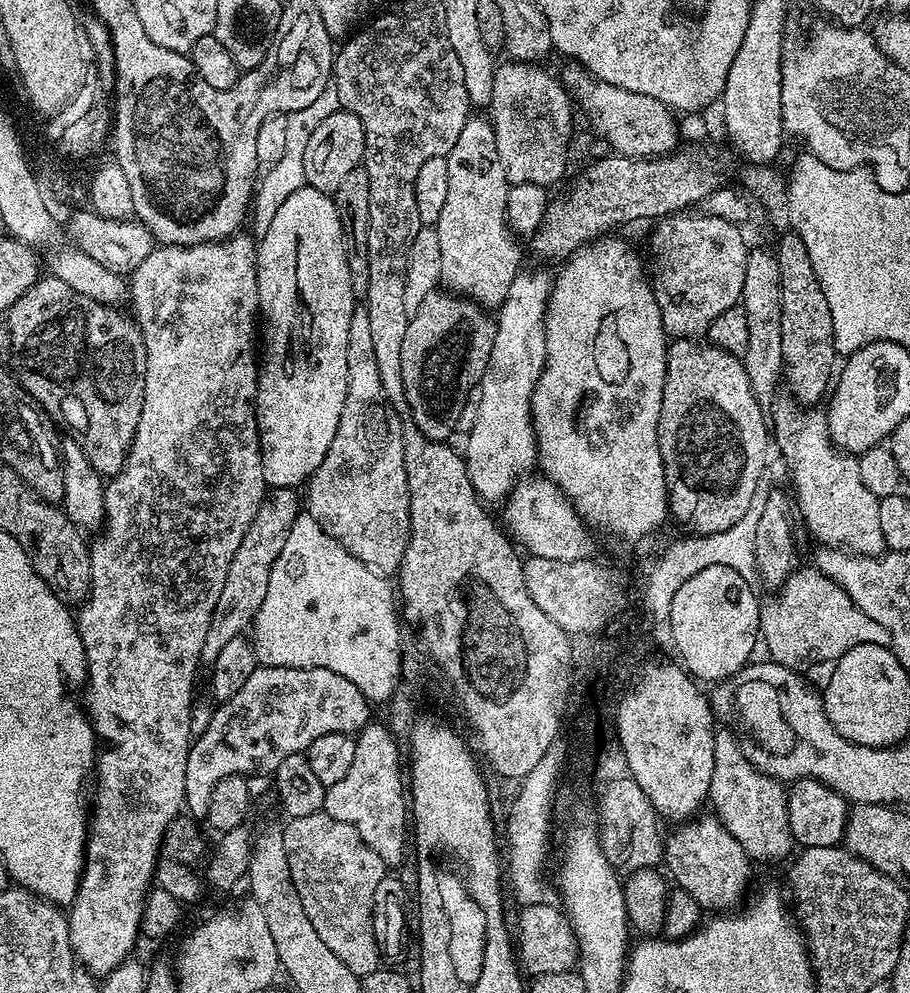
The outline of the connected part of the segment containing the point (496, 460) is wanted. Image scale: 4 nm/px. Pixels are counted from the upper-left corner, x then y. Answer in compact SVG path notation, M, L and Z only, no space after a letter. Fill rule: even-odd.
M522 270L510 282L510 294L498 309L494 350L486 374L480 379L482 390L477 421L466 434L468 445L462 448L468 464L470 482L489 505L507 501L522 478L538 464L536 427L532 425L532 395L544 369L546 334L544 315L554 283L553 273ZM489 500L489 501L488 501ZM492 503L492 504L491 504Z

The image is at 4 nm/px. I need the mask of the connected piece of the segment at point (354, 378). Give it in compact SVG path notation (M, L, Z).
M357 307L350 318L346 358L348 393L342 418L322 466L307 481L306 512L364 564L382 574L394 574L400 569L412 533L411 496L402 426L382 388L367 307Z

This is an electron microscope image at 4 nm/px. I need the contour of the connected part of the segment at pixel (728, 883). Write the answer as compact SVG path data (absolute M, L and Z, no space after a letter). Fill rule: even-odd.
M704 815L677 823L673 827L676 829L667 833L662 864L671 883L686 890L705 913L724 914L735 909L735 904L747 894L754 864L715 815Z

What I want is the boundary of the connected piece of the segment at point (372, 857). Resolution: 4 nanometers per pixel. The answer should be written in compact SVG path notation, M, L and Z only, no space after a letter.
M321 810L306 818L291 818L288 825L283 825L286 858L290 862L290 878L294 878L294 890L298 890L298 898L302 898L302 906L310 922L314 922L314 930L322 937L322 942L350 966L355 976L366 977L377 971L382 964L380 944L376 941L374 930L374 896L378 886L386 875L384 860L362 842L358 830L346 822L338 822L327 812Z

